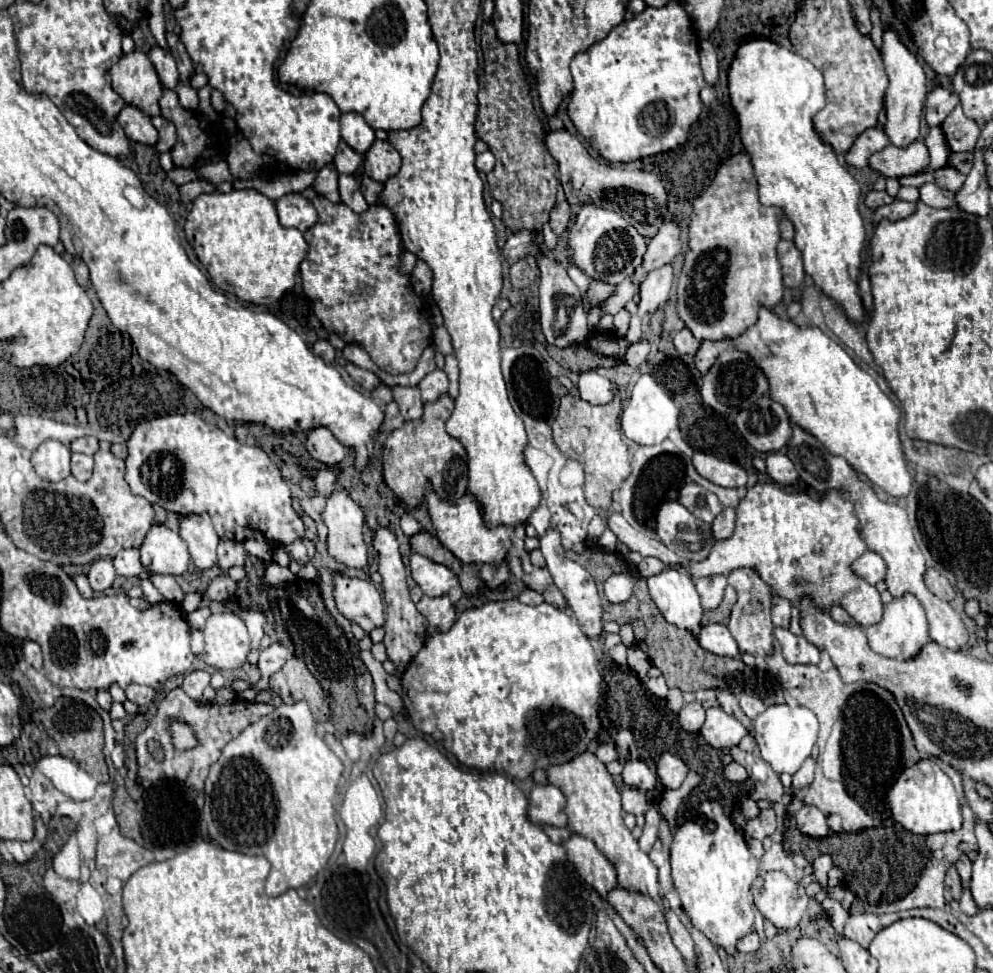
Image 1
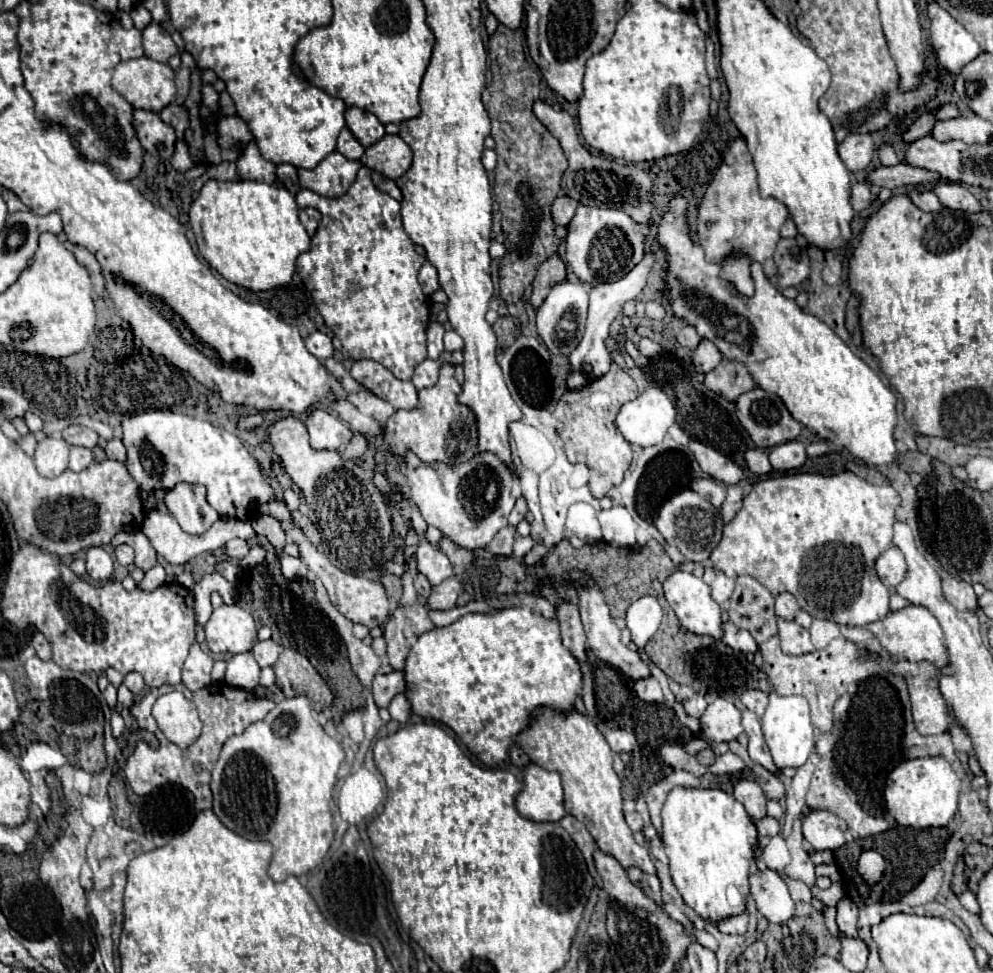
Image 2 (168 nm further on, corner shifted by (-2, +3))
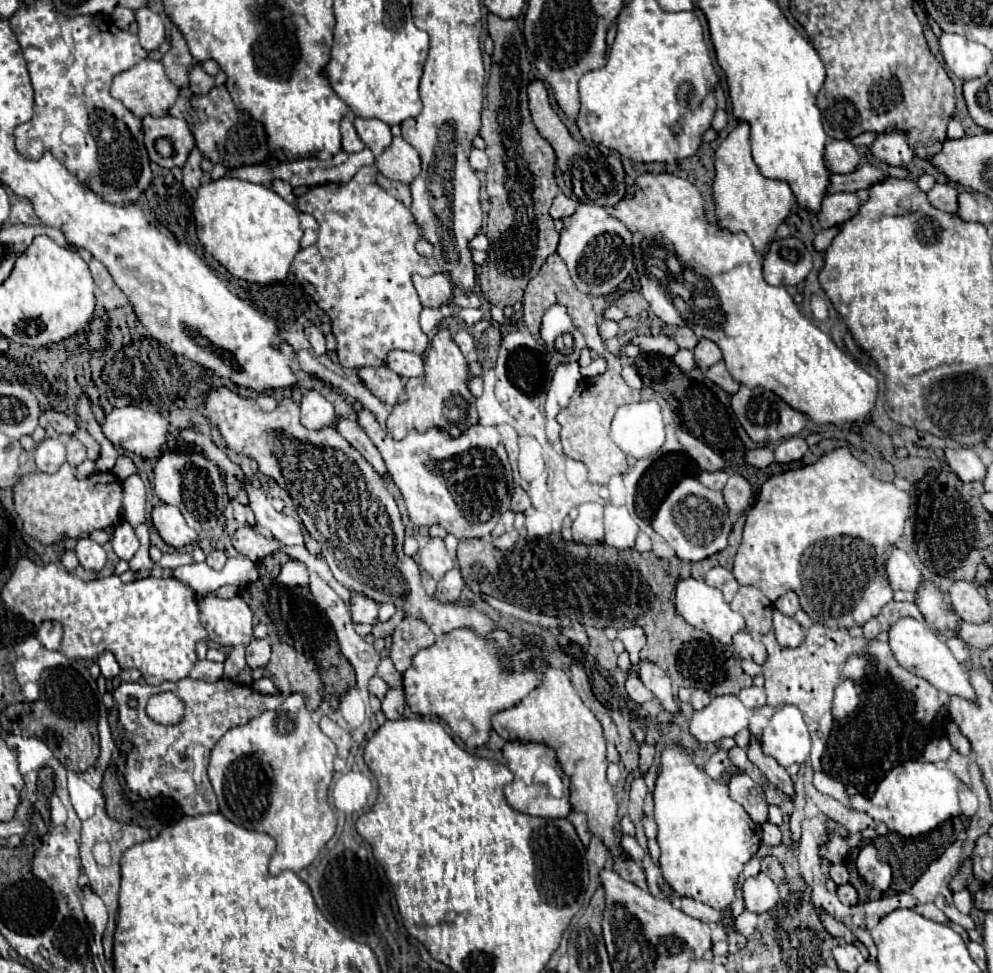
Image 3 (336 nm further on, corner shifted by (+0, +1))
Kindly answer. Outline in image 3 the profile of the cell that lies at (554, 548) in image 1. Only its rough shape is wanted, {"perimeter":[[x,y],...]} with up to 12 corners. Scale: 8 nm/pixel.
{"perimeter":[[647,659],[631,665],[639,667],[639,679],[653,691],[667,711],[677,713],[671,679]]}

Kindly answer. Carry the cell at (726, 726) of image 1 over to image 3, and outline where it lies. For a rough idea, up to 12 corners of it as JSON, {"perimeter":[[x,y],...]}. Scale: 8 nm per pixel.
{"perimeter":[[721,695],[695,711],[689,731],[701,743],[735,737],[749,709]]}

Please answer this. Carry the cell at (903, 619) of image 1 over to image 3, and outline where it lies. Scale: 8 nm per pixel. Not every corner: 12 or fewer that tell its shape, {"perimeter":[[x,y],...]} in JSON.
{"perimeter":[[923,621],[889,629],[897,663],[947,695],[975,701],[967,667]]}

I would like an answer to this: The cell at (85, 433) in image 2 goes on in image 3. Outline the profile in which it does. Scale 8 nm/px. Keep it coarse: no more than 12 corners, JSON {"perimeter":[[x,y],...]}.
{"perimeter":[[53,409],[47,421],[59,435],[73,435],[79,423]]}

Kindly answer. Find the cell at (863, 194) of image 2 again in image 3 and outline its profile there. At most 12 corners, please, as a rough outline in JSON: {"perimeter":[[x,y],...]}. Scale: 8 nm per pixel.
{"perimeter":[[847,191],[823,199],[817,219],[821,227],[855,217],[861,199]]}

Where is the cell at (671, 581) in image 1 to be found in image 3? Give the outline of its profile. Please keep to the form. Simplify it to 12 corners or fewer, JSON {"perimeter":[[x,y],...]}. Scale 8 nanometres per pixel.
{"perimeter":[[699,579],[677,583],[677,613],[729,645],[745,627],[719,589]]}

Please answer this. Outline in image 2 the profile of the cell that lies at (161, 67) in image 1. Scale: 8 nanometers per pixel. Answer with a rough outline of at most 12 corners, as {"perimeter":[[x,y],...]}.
{"perimeter":[[155,21],[143,29],[147,57],[177,55],[171,35]]}

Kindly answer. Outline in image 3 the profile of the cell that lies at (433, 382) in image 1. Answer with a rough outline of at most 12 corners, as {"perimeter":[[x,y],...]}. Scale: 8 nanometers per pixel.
{"perimeter":[[391,351],[387,367],[405,379],[423,375],[423,357]]}

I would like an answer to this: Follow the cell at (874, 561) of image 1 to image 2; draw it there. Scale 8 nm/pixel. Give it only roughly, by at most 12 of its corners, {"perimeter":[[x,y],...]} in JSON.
{"perimeter":[[897,547],[887,549],[875,571],[887,587],[897,587],[907,563]]}

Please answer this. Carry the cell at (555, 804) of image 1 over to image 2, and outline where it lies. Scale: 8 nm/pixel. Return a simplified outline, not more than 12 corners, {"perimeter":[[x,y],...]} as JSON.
{"perimeter":[[535,763],[523,767],[515,797],[519,815],[561,821],[559,773]]}

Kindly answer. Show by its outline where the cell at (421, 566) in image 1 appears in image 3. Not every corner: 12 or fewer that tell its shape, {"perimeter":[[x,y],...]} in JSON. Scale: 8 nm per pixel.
{"perimeter":[[443,539],[419,549],[419,567],[435,581],[455,567]]}

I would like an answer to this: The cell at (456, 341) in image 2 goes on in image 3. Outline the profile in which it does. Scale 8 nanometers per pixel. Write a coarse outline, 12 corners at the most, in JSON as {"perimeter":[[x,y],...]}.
{"perimeter":[[463,329],[459,331],[453,341],[457,347],[467,355],[475,341]]}

